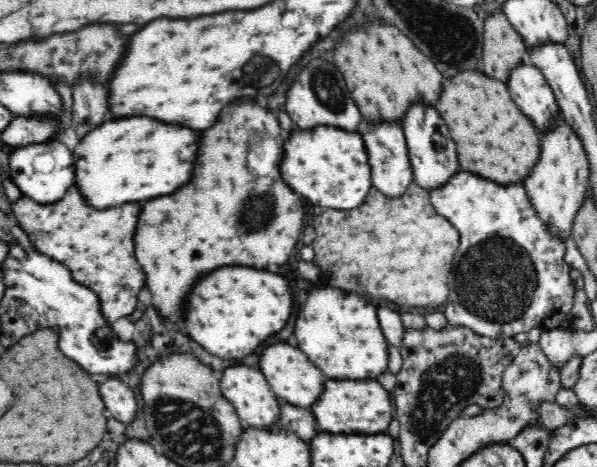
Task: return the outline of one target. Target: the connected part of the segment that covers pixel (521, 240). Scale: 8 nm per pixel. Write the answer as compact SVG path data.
M461 171L441 189L429 191L429 195L437 215L444 217L457 229L460 237L455 261L452 261L451 275L455 277L449 277L451 295L444 312L448 325L464 327L491 339L512 337L531 329L544 332L557 328L567 330L573 326L572 309L577 289L569 276L572 266L564 260L565 241L552 237L548 226L537 217L523 183L499 187L487 179Z

